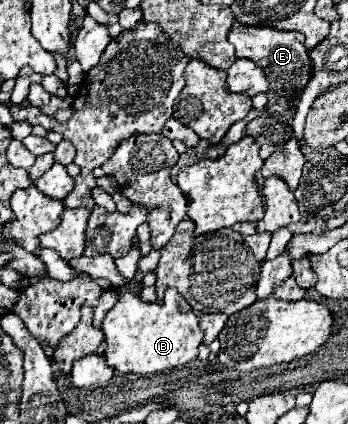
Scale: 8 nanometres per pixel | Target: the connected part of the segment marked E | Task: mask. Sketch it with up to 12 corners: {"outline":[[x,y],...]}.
{"outline":[[242,27],[236,57],[264,69],[270,91],[290,101],[310,81],[302,33]]}

